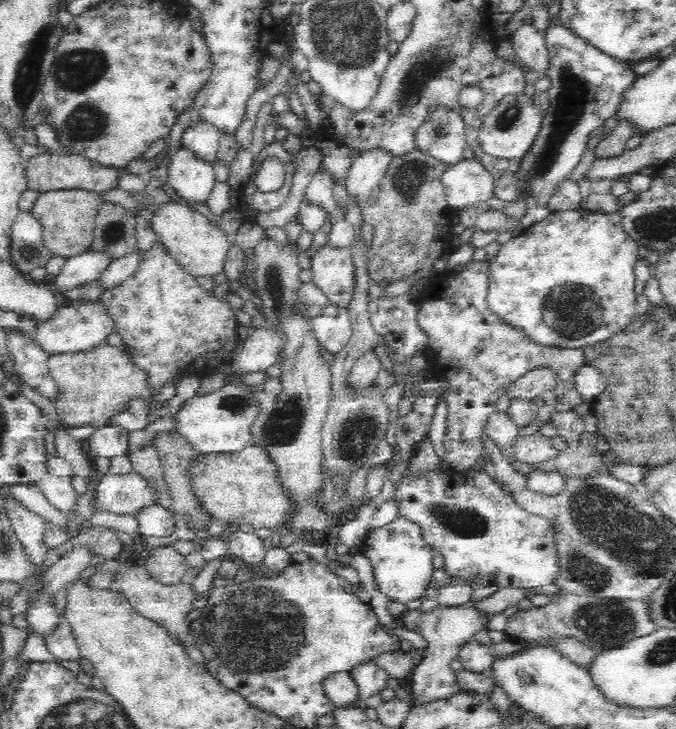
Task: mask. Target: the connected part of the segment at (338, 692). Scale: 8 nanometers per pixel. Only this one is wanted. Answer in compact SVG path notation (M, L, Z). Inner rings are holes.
M336 673L326 678L323 686L336 710L350 709L359 705L359 687L350 673Z

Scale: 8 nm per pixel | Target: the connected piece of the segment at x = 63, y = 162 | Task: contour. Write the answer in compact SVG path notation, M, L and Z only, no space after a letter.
M44 151L42 154L36 155L28 160L25 178L28 189L38 190L41 194L60 190L82 190L93 193L103 200L108 192L119 188L121 179L124 176L144 176L150 170L150 163L151 161L137 159L134 162L130 162L126 168L115 170L100 166L94 161L82 158L80 155Z

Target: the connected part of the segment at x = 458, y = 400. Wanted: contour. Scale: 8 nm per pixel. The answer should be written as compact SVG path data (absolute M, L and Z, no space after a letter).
M470 262L458 274L436 274L430 278L422 294L422 308L419 310L420 327L430 336L427 354L424 356L430 369L449 383L449 393L444 397L447 402L447 426L443 440L446 469L458 473L468 472L476 460L484 453L479 441L481 428L485 426L488 415L496 409L496 402L503 394L505 386L522 378L532 370L547 370L555 376L554 393L558 402L580 404L574 386L574 378L580 368L587 365L586 353L581 348L564 348L560 346L540 345L532 342L524 332L504 325L500 319L487 309L485 296L487 291L487 274L489 262Z

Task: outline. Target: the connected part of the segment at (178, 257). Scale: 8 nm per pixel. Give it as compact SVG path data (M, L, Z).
M172 202L160 210L154 218L154 231L165 243L169 254L177 261L184 274L192 278L216 278L224 272L228 252L232 248L231 237L226 231L212 226L210 220L194 212L190 207Z

